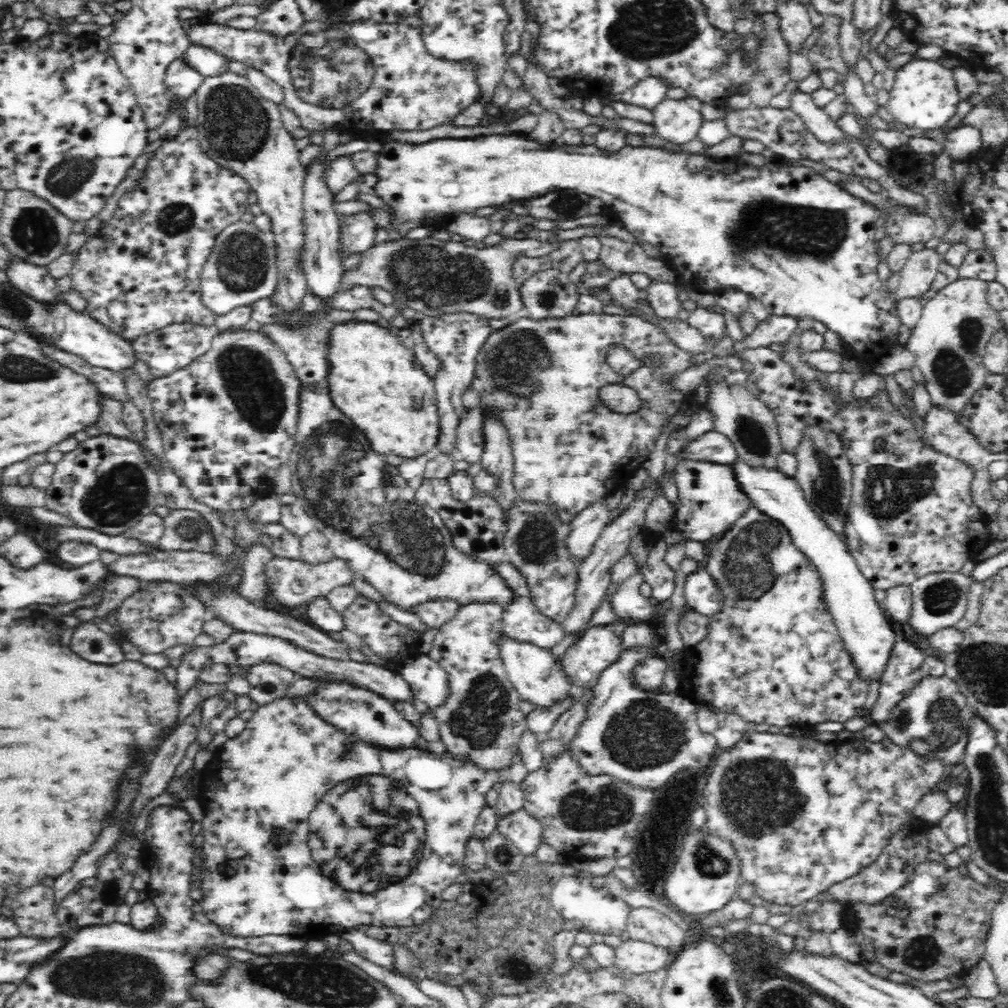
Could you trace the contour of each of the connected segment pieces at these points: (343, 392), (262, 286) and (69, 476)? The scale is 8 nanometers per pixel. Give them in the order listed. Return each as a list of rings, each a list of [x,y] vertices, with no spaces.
[[[351,321],[335,325],[331,330],[332,374],[330,394],[334,404],[352,418],[352,422],[366,434],[376,454],[386,457],[400,456],[400,459],[414,460],[432,455],[442,432],[436,387],[432,376],[424,368],[416,368],[416,357],[412,348],[404,346],[399,336],[394,336],[377,323]]]
[[[237,220],[215,236],[215,243],[201,274],[201,300],[215,315],[249,306],[262,297],[272,297],[280,283],[279,246],[272,230],[266,232],[254,221]]]
[[[98,435],[89,437],[79,443],[76,450],[64,454],[54,464],[52,482],[44,489],[45,506],[50,510],[58,510],[68,517],[74,525],[90,527],[105,533],[118,534],[128,532],[136,526],[146,514],[154,511],[158,506],[156,498],[160,493],[159,476],[142,457],[142,450],[138,443],[122,438]]]

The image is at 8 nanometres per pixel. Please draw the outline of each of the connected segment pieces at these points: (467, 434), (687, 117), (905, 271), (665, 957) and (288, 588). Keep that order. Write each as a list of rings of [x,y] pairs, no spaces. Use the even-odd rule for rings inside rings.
[[[464,407],[455,428],[455,450],[469,463],[480,461],[484,450],[480,415],[479,410]]]
[[[662,99],[651,112],[654,114],[654,132],[668,140],[669,145],[688,144],[700,132],[705,119],[692,108],[688,100]]]
[[[924,247],[923,249],[912,252],[900,269],[901,278],[896,289],[898,301],[904,297],[922,299],[921,296],[930,289],[942,256],[935,248]]]
[[[626,940],[615,950],[615,964],[633,974],[644,974],[668,969],[676,958],[676,952],[648,942]]]
[[[334,555],[328,562],[322,564],[310,564],[302,559],[286,559],[274,557],[266,564],[268,581],[273,593],[273,598],[284,609],[310,605],[317,599],[325,598],[334,588],[352,585],[356,580],[365,581],[364,575],[352,569],[347,560]]]

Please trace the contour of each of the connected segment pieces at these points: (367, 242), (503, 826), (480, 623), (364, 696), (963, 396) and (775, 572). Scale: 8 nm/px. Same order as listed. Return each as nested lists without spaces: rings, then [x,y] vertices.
[[[360,212],[346,217],[342,236],[339,236],[341,250],[352,253],[364,253],[377,244],[378,224],[371,213]]]
[[[526,809],[517,810],[500,819],[497,828],[525,855],[534,855],[538,846],[543,843],[542,823]]]
[[[496,599],[461,604],[454,616],[440,626],[440,630],[433,632],[432,646],[428,652],[432,658],[448,669],[448,680],[452,689],[452,696],[448,701],[433,709],[440,741],[453,761],[472,765],[481,773],[498,773],[502,769],[510,768],[512,763],[521,761],[518,755],[519,741],[528,729],[524,712],[521,712],[518,706],[521,698],[507,678],[500,653],[503,640],[508,637],[504,632],[504,605]]]
[[[347,682],[323,683],[310,693],[312,705],[328,722],[347,730],[353,738],[397,749],[412,747],[419,738],[418,727],[400,714],[400,711],[394,710],[389,700],[381,694]]]
[[[959,277],[923,303],[921,320],[912,329],[906,348],[916,355],[916,365],[924,375],[934,405],[959,412],[987,380],[983,356],[992,338],[1006,329],[1003,318],[988,298],[988,286],[989,281],[983,278]]]
[[[752,506],[748,509],[730,531],[718,542],[712,542],[711,554],[703,571],[717,579],[725,605],[722,612],[710,619],[708,636],[693,645],[698,652],[692,654],[692,660],[685,659],[677,676],[679,693],[696,705],[706,704],[716,714],[739,714],[747,722],[769,726],[794,728],[800,724],[815,725],[827,720],[843,723],[852,717],[862,717],[868,685],[857,677],[841,645],[837,628],[823,600],[818,571],[793,543],[788,530],[778,519],[769,518]]]

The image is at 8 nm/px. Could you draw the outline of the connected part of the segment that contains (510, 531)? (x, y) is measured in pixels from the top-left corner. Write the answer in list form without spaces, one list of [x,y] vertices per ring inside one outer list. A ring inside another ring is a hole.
[[[518,492],[503,508],[506,561],[517,568],[532,588],[533,602],[540,612],[564,623],[579,601],[580,558],[572,553],[568,538],[571,522],[562,519],[552,505],[542,500],[524,499]]]

